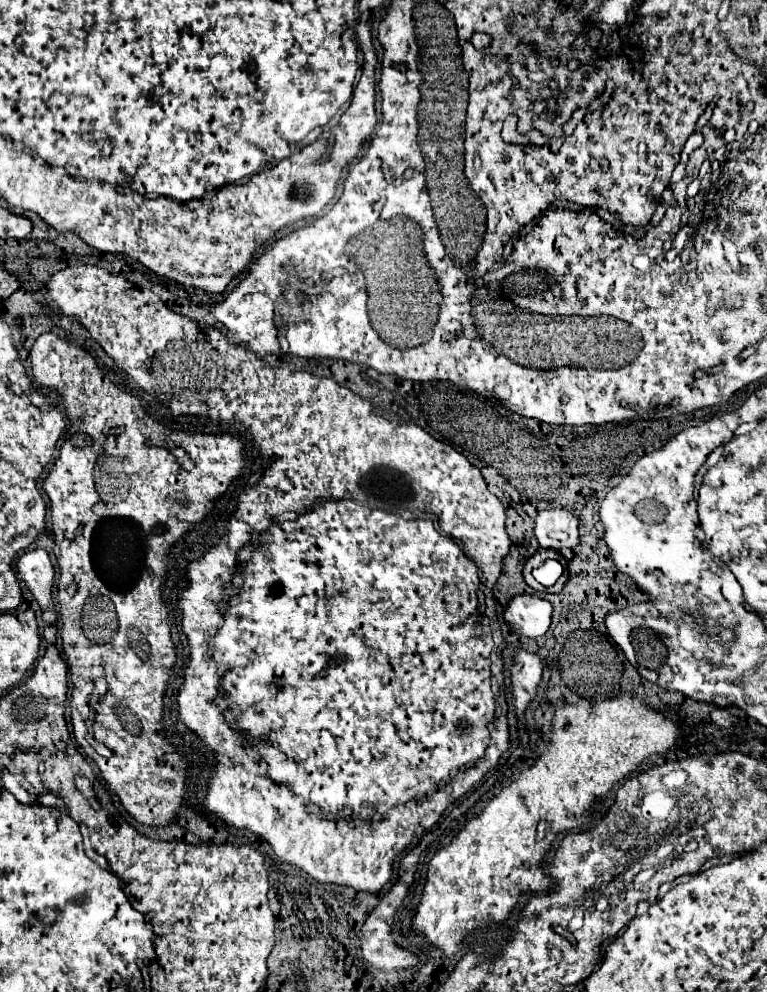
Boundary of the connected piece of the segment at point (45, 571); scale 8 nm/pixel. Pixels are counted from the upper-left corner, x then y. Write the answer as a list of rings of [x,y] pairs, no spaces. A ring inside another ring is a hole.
[[[32,549],[22,555],[16,563],[18,569],[18,579],[26,583],[26,587],[32,591],[36,597],[40,609],[42,609],[42,619],[56,619],[54,603],[52,603],[52,583],[54,583],[54,565],[44,549]]]

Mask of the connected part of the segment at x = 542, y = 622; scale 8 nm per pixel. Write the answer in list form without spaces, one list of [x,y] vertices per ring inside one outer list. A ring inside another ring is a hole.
[[[520,595],[508,603],[504,621],[516,635],[538,639],[548,631],[552,623],[552,605],[540,597]]]

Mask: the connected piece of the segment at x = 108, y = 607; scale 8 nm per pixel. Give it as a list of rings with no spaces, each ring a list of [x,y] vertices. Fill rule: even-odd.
[[[44,333],[36,339],[36,343],[30,349],[30,363],[32,363],[32,379],[48,389],[56,389],[66,415],[68,415],[68,429],[66,429],[66,439],[64,445],[60,447],[60,457],[54,461],[54,465],[50,467],[48,477],[44,479],[42,487],[50,499],[50,515],[52,515],[52,531],[54,531],[54,555],[60,567],[60,583],[58,583],[58,603],[60,603],[60,615],[62,615],[62,649],[64,655],[68,659],[68,667],[70,667],[70,677],[72,677],[72,697],[70,697],[70,709],[72,709],[72,729],[74,729],[74,737],[78,741],[81,749],[98,765],[100,775],[110,793],[120,797],[120,802],[124,805],[124,809],[130,813],[130,817],[134,817],[140,823],[148,823],[148,825],[168,825],[182,803],[184,797],[184,779],[186,779],[186,761],[184,759],[168,759],[174,753],[174,747],[164,739],[164,731],[162,731],[162,697],[166,693],[168,687],[168,677],[172,675],[172,667],[176,663],[176,653],[174,653],[174,645],[172,645],[172,637],[170,637],[170,623],[168,623],[168,611],[166,611],[166,603],[162,599],[162,585],[166,581],[166,571],[168,571],[168,563],[166,563],[166,555],[168,549],[172,547],[172,543],[184,535],[188,529],[194,527],[194,523],[202,521],[204,515],[208,511],[212,511],[214,507],[214,499],[218,499],[226,487],[232,483],[232,479],[240,473],[240,469],[244,467],[244,455],[242,455],[242,441],[232,437],[232,435],[202,435],[202,433],[186,433],[186,431],[170,431],[164,425],[160,425],[158,421],[154,421],[148,411],[142,407],[140,399],[132,397],[130,393],[122,391],[118,385],[114,385],[108,377],[104,377],[104,373],[98,369],[96,361],[82,351],[80,347],[76,347],[70,341],[64,341],[52,333]],[[88,737],[94,737],[94,741],[104,743],[114,755],[104,757],[98,755],[94,745],[88,743]]]

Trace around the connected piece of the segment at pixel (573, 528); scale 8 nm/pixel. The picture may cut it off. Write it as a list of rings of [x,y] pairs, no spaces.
[[[550,509],[540,511],[534,527],[536,539],[544,549],[564,549],[580,545],[578,535],[578,519],[566,509]]]

